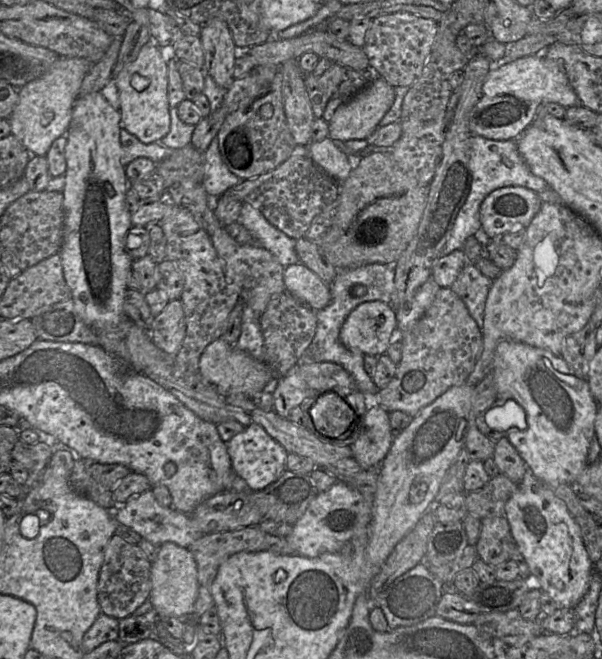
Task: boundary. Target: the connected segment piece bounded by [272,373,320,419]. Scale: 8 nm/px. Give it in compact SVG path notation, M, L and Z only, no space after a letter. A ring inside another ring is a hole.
M296 373L286 374L277 380L272 392L273 410L282 418L287 419L289 412L304 401L305 398L317 396L305 380Z

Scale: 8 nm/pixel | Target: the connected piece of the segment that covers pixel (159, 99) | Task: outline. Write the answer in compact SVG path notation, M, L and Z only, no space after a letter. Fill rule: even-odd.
M148 41L140 49L137 58L114 77L114 84L118 98L121 127L144 144L158 142L167 135L170 129L167 63L161 56L158 47ZM133 74L139 74L148 81L148 86L143 91L137 91L131 86Z

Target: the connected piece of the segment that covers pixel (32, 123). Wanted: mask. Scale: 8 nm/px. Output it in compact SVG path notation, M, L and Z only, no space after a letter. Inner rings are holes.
M60 56L40 77L18 89L18 102L7 120L11 134L31 155L45 156L52 142L66 134L74 102L91 66L84 58Z

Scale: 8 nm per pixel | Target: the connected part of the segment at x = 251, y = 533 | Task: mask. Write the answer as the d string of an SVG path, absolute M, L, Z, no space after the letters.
M258 526L239 528L233 531L204 534L194 541L188 548L197 565L198 595L194 604L194 617L201 616L205 611L214 606L210 592L211 585L217 575L220 565L230 556L238 552L270 551L281 555L292 555L285 537L272 536L260 530Z

